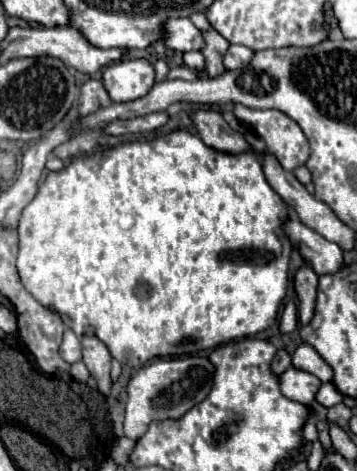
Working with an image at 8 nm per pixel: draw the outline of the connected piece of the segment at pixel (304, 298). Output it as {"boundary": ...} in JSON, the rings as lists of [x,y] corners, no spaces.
{"boundary":[[[304,264],[294,276],[294,288],[300,298],[300,322],[302,324],[308,324],[308,320],[312,320],[316,286],[318,286],[318,274],[308,264]]]}

